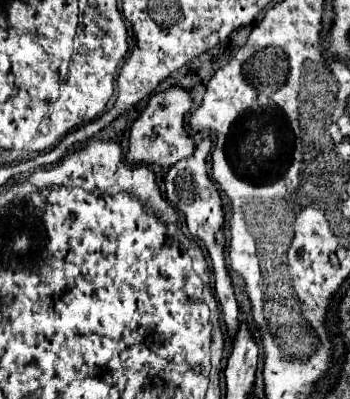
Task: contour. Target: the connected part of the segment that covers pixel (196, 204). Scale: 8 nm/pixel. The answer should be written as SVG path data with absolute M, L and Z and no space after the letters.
M204 137L200 141L200 145L196 145L196 151L192 157L186 157L182 161L178 161L176 165L170 167L168 175L166 175L166 197L168 201L186 215L186 225L190 235L198 237L204 241L204 247L212 259L212 269L214 269L214 291L216 291L216 299L222 307L224 313L224 321L228 325L228 333L234 335L238 329L238 303L234 299L234 285L232 279L228 275L228 267L226 267L226 259L224 259L224 247L226 247L226 237L224 237L224 207L222 207L222 199L220 193L214 185L214 181L208 177L208 169L206 169L206 157L212 151L212 139Z

